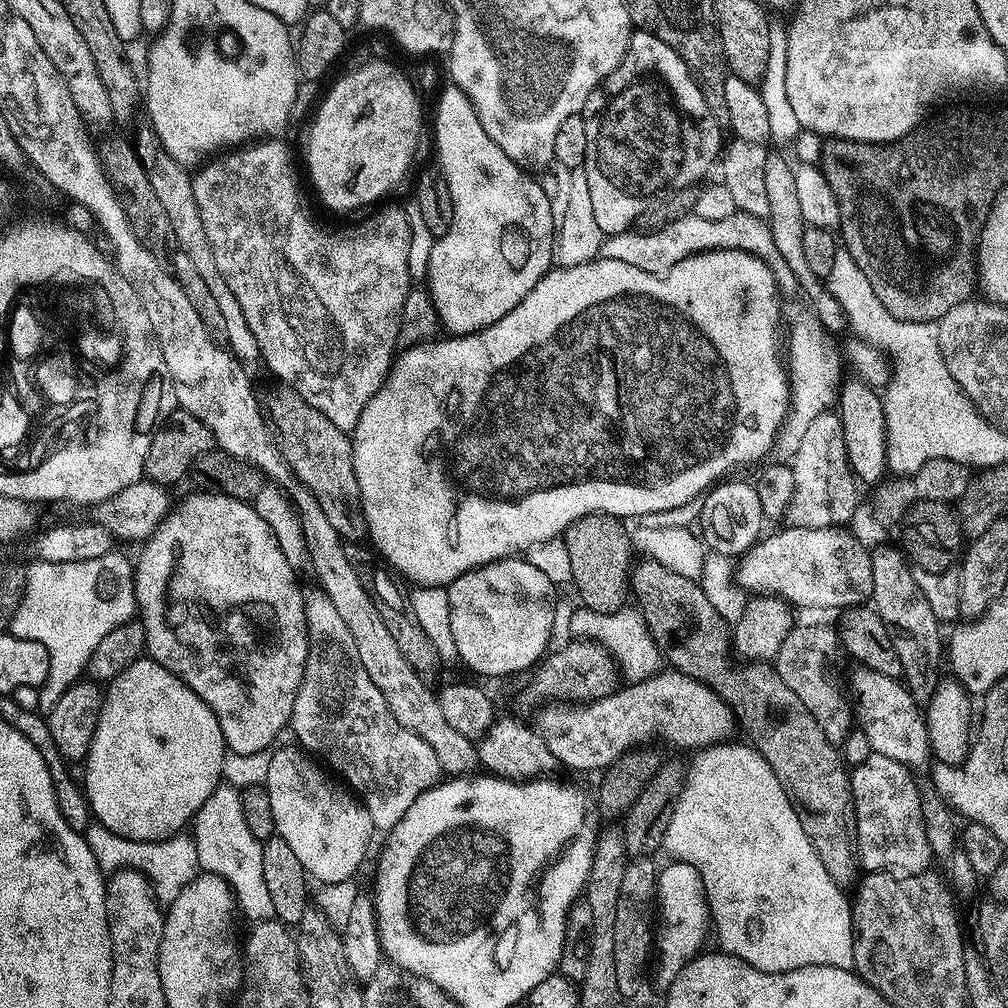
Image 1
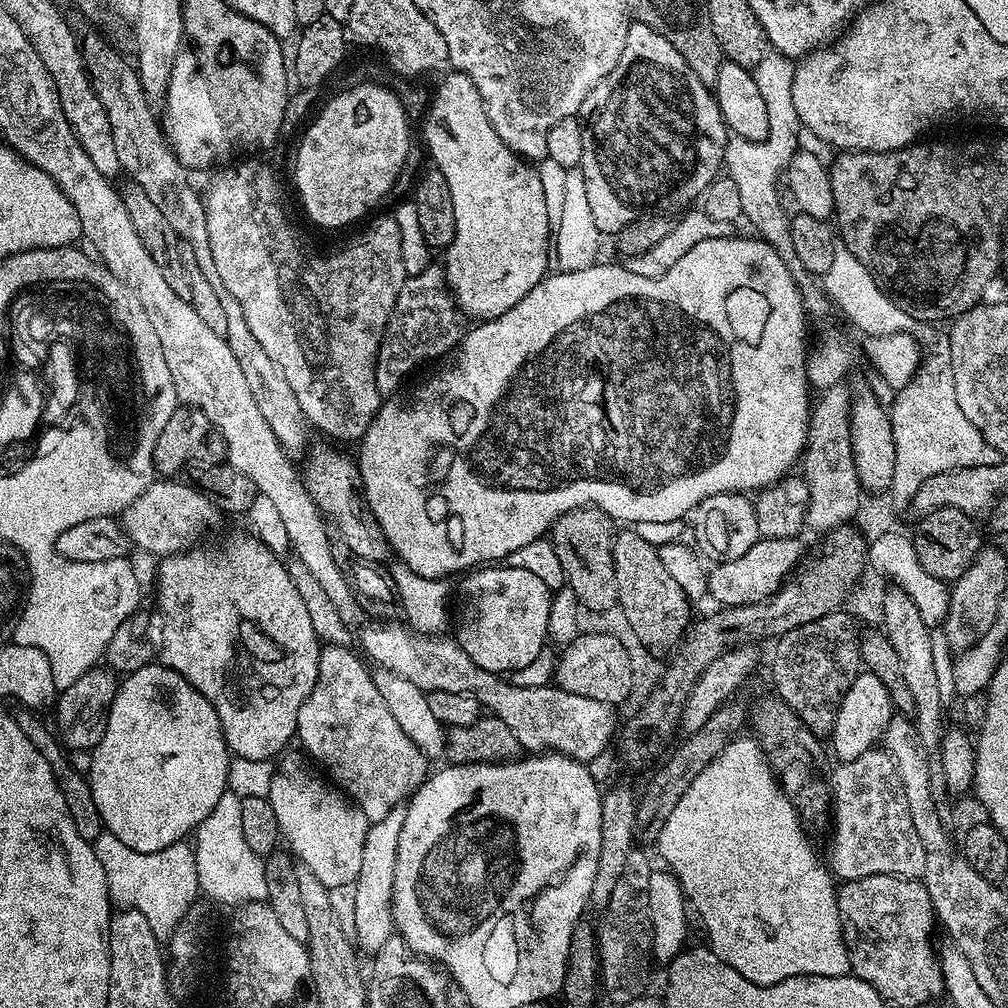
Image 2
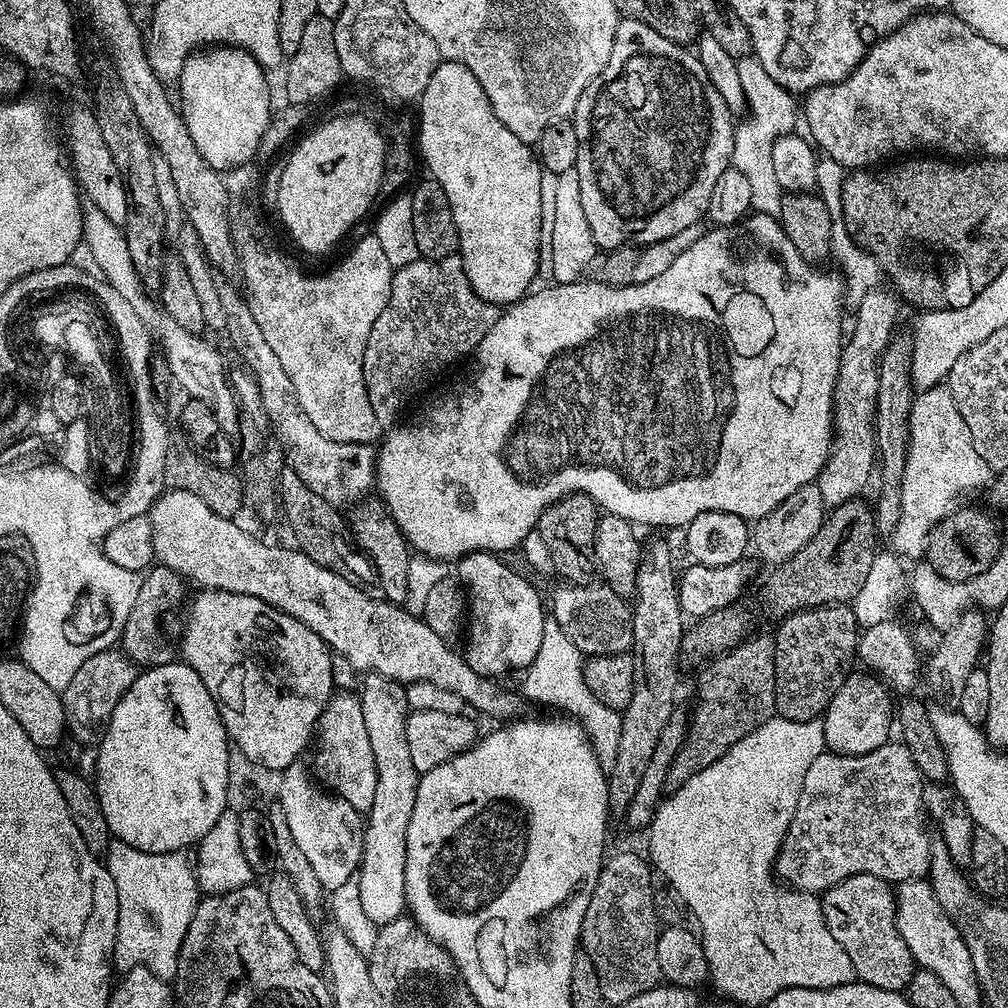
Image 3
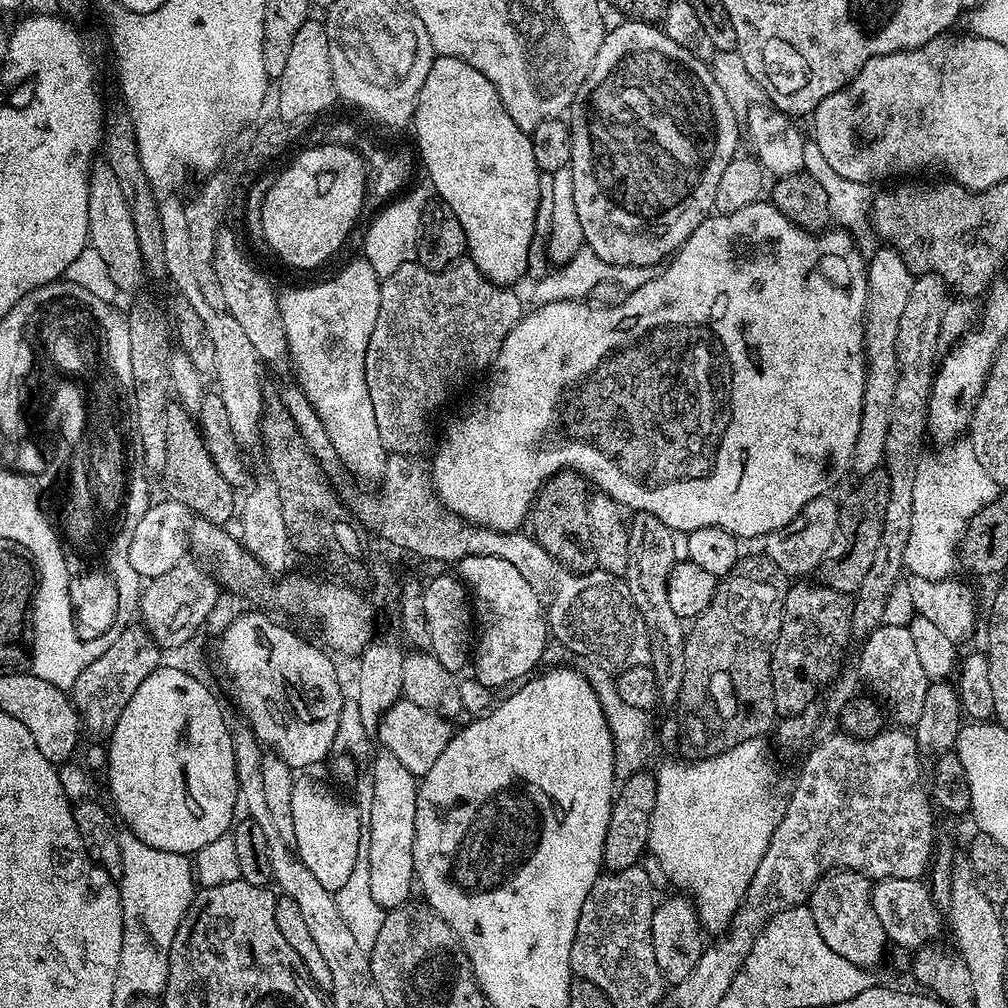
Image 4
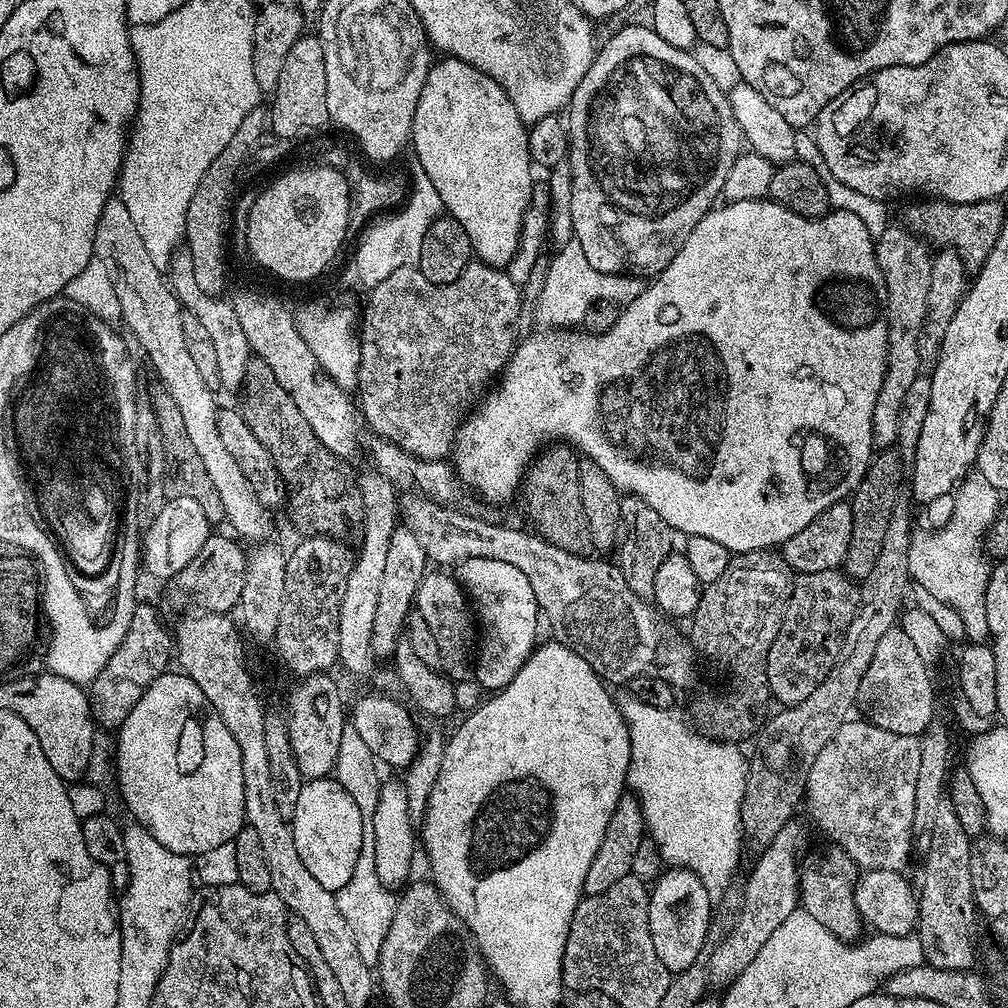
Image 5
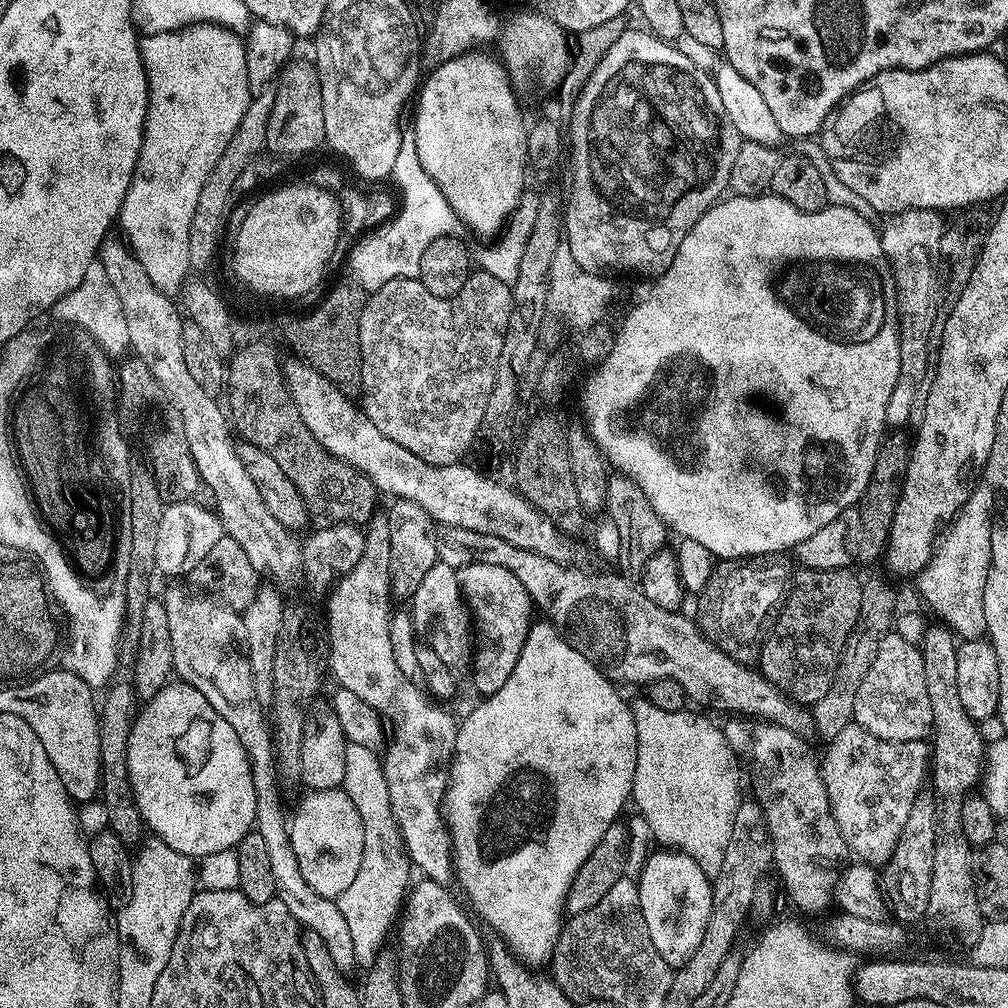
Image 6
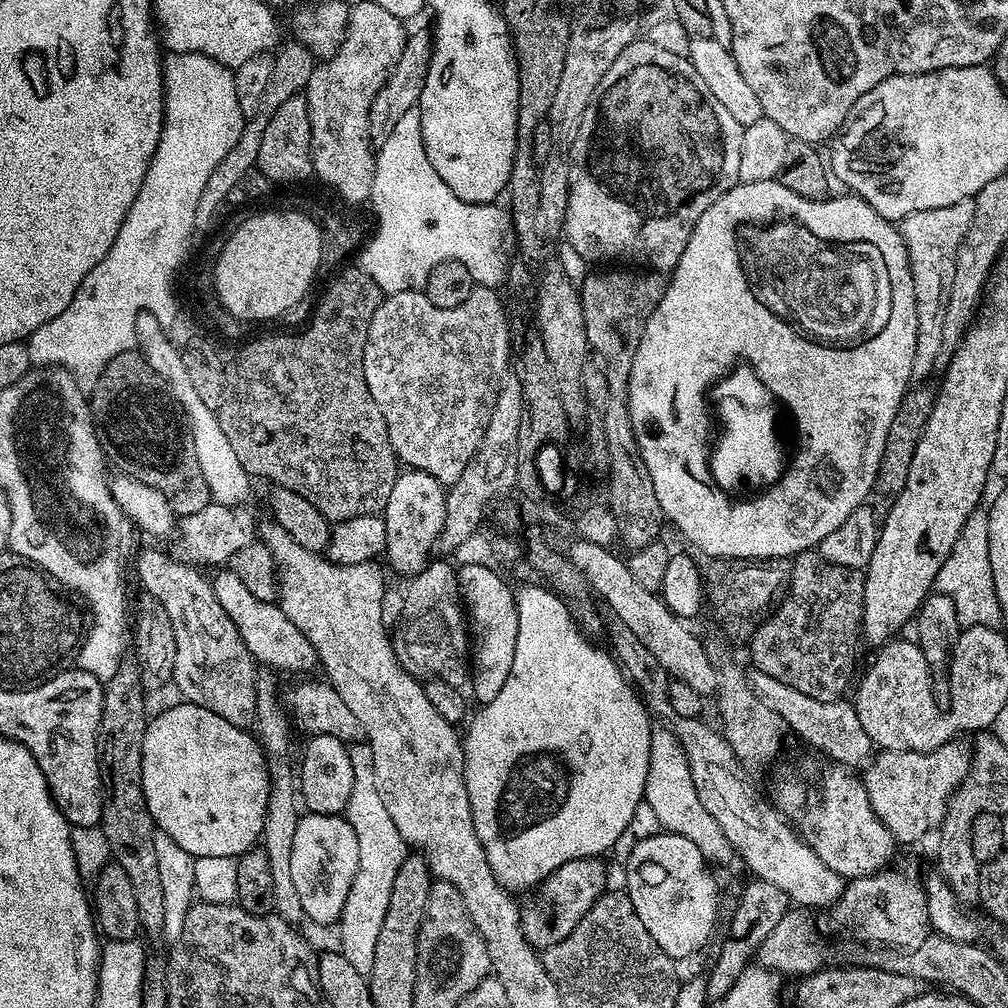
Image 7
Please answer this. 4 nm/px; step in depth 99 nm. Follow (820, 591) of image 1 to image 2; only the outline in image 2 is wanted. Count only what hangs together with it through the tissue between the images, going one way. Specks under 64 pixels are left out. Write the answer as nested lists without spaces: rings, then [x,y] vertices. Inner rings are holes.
[[[774,538],[757,540],[742,558],[721,560],[707,573],[708,594],[713,597],[717,605],[725,608],[742,606],[743,604],[762,604],[769,596],[776,592],[797,569],[806,548],[800,545],[796,538]]]

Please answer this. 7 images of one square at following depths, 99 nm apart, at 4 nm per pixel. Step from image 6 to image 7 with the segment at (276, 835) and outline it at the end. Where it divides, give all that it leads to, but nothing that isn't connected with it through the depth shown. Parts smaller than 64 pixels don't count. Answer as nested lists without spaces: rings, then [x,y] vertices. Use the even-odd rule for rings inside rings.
[[[148,548],[136,560],[136,576],[140,579],[143,591],[147,595],[158,598],[162,602],[166,614],[170,614],[170,622],[174,626],[174,674],[173,681],[180,680],[180,692],[185,701],[189,704],[197,704],[206,710],[214,710],[226,722],[230,722],[239,728],[251,729],[256,719],[256,673],[258,665],[252,659],[234,622],[222,610],[218,598],[212,590],[209,581],[198,573],[191,563],[183,559],[175,560],[172,556],[167,556],[164,552],[159,552],[156,548]]]

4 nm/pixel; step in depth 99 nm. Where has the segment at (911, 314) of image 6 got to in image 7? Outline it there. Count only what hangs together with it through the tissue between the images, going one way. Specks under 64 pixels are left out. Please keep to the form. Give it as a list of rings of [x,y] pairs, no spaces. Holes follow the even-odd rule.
[[[974,199],[959,200],[954,206],[938,206],[938,210],[918,210],[899,221],[902,242],[906,246],[910,274],[914,282],[914,302],[918,310],[918,338],[914,346],[912,379],[929,379],[936,359],[945,351],[942,346],[942,325],[946,319],[946,302],[954,280],[956,251],[974,218]]]

